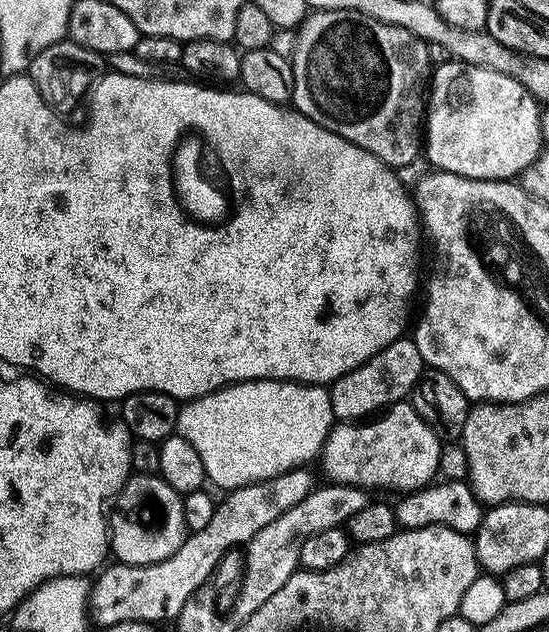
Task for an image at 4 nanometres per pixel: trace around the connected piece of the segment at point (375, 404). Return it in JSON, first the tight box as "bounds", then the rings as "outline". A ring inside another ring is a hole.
{"bounds":[329,338,426,422],"outline":[[[412,338],[391,342],[391,346],[379,350],[379,354],[333,381],[329,397],[334,417],[341,422],[357,422],[380,413],[391,404],[402,403],[417,387],[426,368],[419,354],[419,346]]]}

